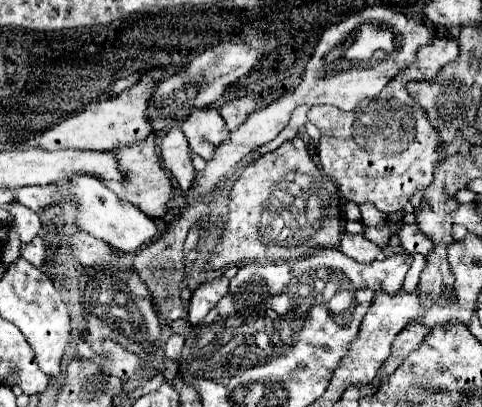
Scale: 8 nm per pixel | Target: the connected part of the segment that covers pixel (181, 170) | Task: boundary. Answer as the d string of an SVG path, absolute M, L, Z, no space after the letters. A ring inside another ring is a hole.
M179 126L169 128L161 136L159 148L161 148L163 164L171 172L171 176L175 178L179 188L189 190L191 182L195 178L195 170L193 170L191 158L189 158L189 144L187 144L181 128Z

